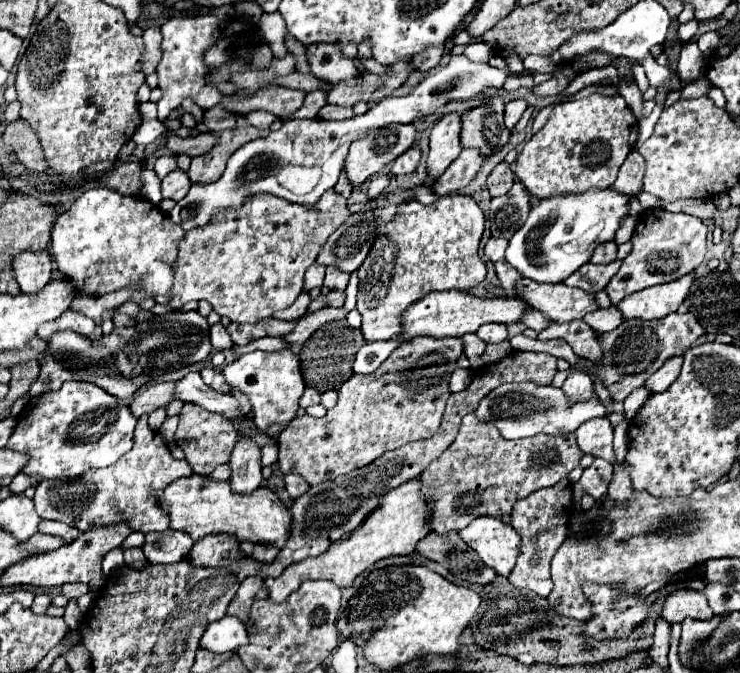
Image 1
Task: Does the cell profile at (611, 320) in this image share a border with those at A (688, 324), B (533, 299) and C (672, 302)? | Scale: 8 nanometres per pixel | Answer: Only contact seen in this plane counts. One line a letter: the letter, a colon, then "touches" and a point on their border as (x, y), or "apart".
A: touches (610, 330)
B: touches (590, 312)
C: touches (619, 311)

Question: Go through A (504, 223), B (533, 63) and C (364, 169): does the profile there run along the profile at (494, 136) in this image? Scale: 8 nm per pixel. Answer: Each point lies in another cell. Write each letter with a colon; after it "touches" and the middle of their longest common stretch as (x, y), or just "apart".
A: apart
B: apart
C: apart

